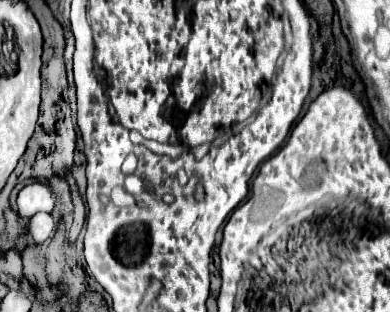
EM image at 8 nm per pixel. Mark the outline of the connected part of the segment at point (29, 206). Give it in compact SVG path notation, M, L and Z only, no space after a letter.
M32 183L32 185L26 185L18 193L16 203L18 203L18 217L20 219L30 219L38 211L50 213L54 203L56 203L56 193L52 191L50 185Z

